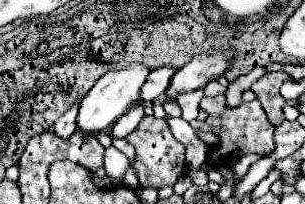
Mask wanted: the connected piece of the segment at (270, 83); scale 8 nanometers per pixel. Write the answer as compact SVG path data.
M265 73L263 77L253 83L253 91L255 91L257 99L261 101L263 109L267 111L267 117L273 125L281 125L285 119L285 115L283 115L285 99L279 93L279 89L285 81L289 81L287 73Z

